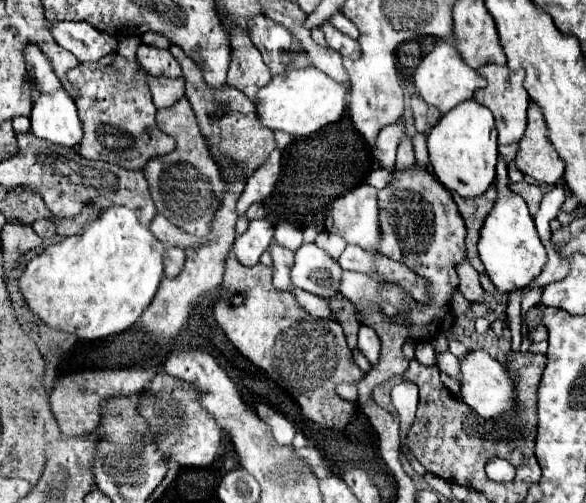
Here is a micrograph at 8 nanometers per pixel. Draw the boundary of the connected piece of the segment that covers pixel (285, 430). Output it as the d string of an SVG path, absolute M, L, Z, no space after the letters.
M263 408L263 410L261 410L261 418L271 426L273 436L275 436L275 440L277 440L279 444L287 446L287 444L293 442L295 428L293 428L293 424L291 424L287 418L283 418L279 412L275 412L275 410L271 410L271 408Z

